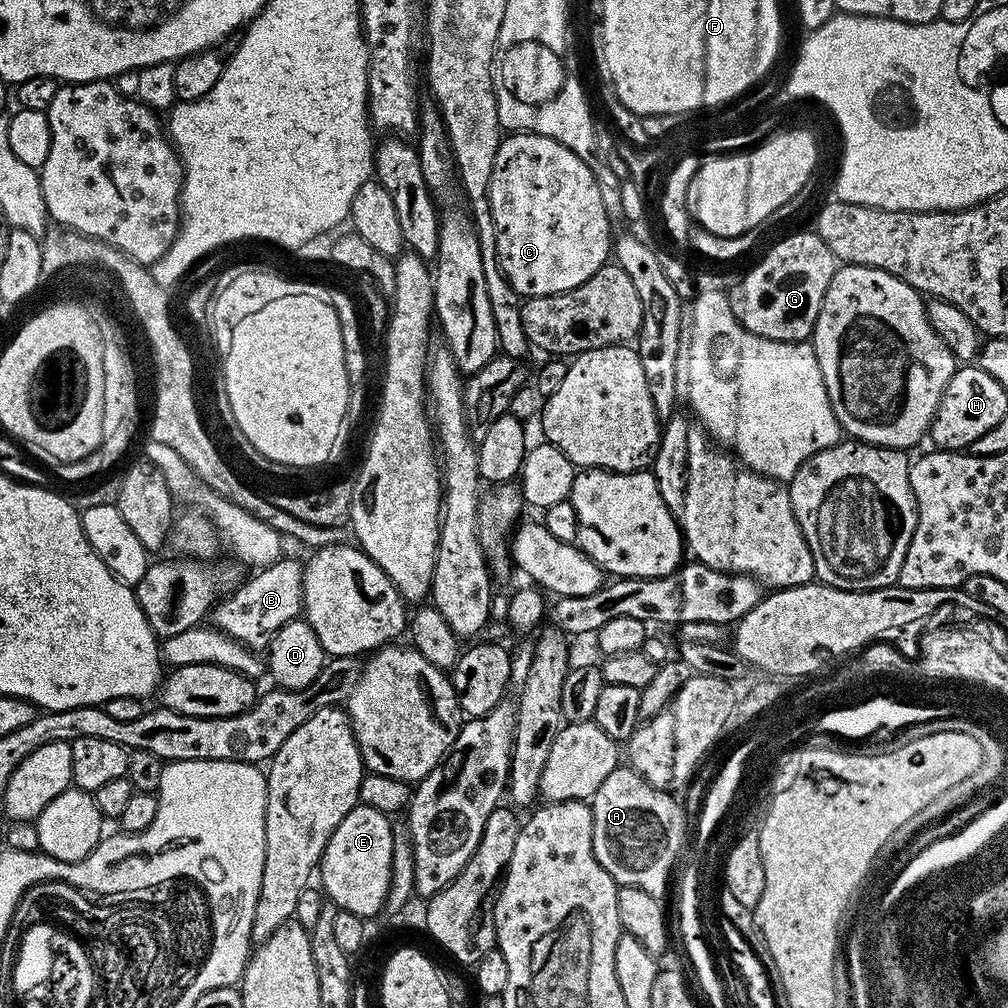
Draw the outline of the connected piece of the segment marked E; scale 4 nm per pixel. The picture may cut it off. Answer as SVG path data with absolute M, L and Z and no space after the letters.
M358 806L350 810L350 814L346 814L346 818L342 818L342 822L334 830L320 858L318 880L320 876L319 883L322 885L323 895L335 902L337 909L353 912L365 918L371 918L371 916L376 918L381 915L391 884L392 823L393 821L385 813Z

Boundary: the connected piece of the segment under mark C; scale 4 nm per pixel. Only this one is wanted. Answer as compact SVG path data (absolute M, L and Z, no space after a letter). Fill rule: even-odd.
M527 131L505 135L498 146L488 196L497 232L497 257L505 278L519 297L574 290L574 286L582 286L582 282L609 263L614 248L614 228L607 220L597 183L585 162L554 138Z

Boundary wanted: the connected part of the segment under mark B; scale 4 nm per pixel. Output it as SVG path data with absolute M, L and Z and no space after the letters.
M281 558L268 568L251 573L253 576L243 581L235 589L233 596L224 604L217 603L210 613L210 620L230 638L253 650L267 649L268 644L286 626L286 622L297 619L301 615L304 596L302 595L302 578L304 570L301 561Z

